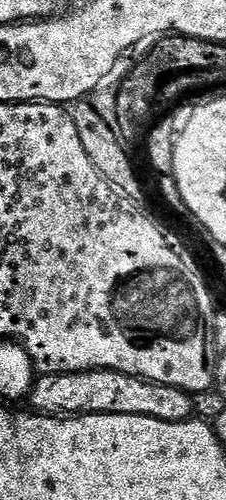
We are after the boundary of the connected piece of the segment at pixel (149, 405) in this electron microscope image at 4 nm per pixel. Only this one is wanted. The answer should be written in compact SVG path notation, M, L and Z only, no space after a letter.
M98 368L92 372L62 372L61 374L53 374L52 376L40 375L38 379L31 385L29 393L29 401L31 400L30 407L34 411L40 414L46 414L49 416L61 416L64 417L68 414L73 416L96 416L97 414L133 414L134 416L148 416L149 418L161 418L161 422L181 422L182 420L192 419L193 413L191 412L195 408L192 393L181 390L177 386L169 386L168 384L158 384L152 380L142 380L136 376L130 376L129 374L121 374L120 372L110 372L104 368Z

